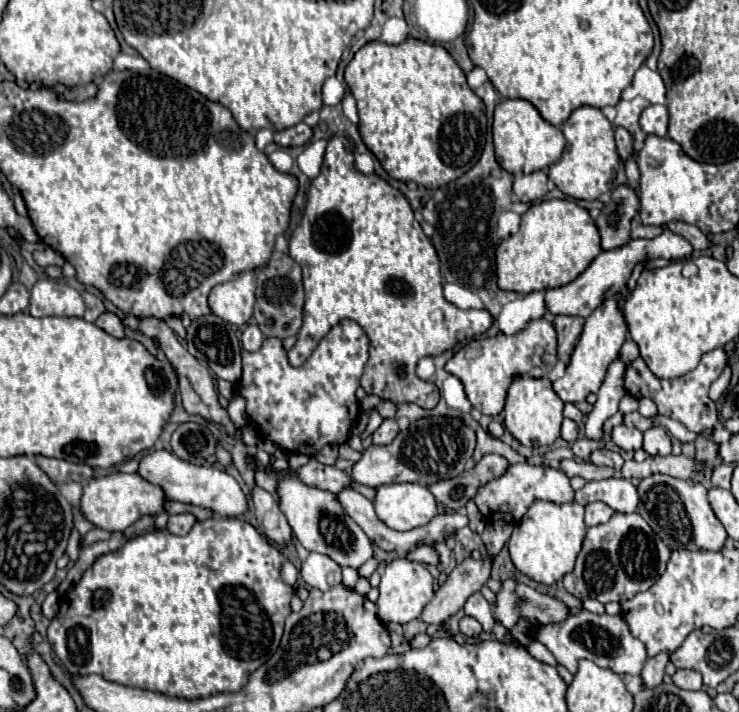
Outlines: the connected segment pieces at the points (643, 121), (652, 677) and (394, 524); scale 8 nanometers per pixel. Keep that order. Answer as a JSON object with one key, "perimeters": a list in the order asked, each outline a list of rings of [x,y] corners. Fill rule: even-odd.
{"perimeters":[[[[650,105],[640,117],[640,127],[646,135],[666,135],[668,109],[664,105]]],[[[660,653],[660,655],[646,661],[646,665],[642,669],[642,675],[640,675],[646,689],[654,689],[654,687],[658,687],[662,683],[666,663],[668,663],[668,653]]],[[[418,483],[382,485],[374,499],[376,515],[394,531],[424,527],[436,517],[436,499],[428,487]]]]}

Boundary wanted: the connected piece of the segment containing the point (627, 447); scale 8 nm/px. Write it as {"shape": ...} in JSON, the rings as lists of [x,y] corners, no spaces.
{"shape":[[[618,425],[612,429],[612,443],[624,451],[638,451],[642,447],[642,433],[636,427]]]}

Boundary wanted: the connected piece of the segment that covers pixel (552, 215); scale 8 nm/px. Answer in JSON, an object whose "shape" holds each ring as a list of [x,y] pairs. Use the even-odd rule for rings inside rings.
{"shape":[[[570,199],[534,203],[524,215],[518,233],[496,247],[498,287],[520,295],[546,291],[574,281],[600,253],[600,235],[586,209]]]}

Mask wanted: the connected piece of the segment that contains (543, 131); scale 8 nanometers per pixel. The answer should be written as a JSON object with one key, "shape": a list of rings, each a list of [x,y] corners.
{"shape":[[[504,99],[494,109],[494,149],[496,161],[502,169],[510,173],[532,173],[540,169],[548,169],[556,163],[564,151],[564,135],[560,129],[550,125],[540,117],[536,107],[524,99]]]}

